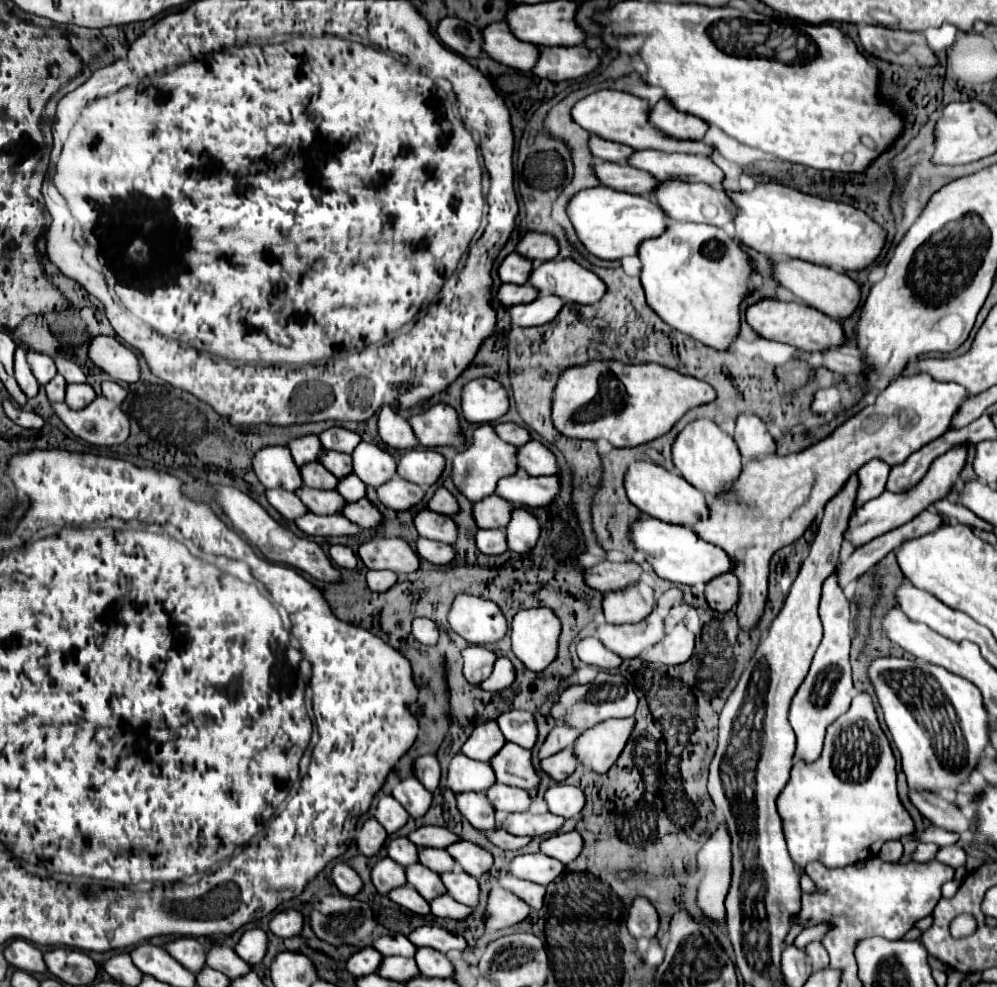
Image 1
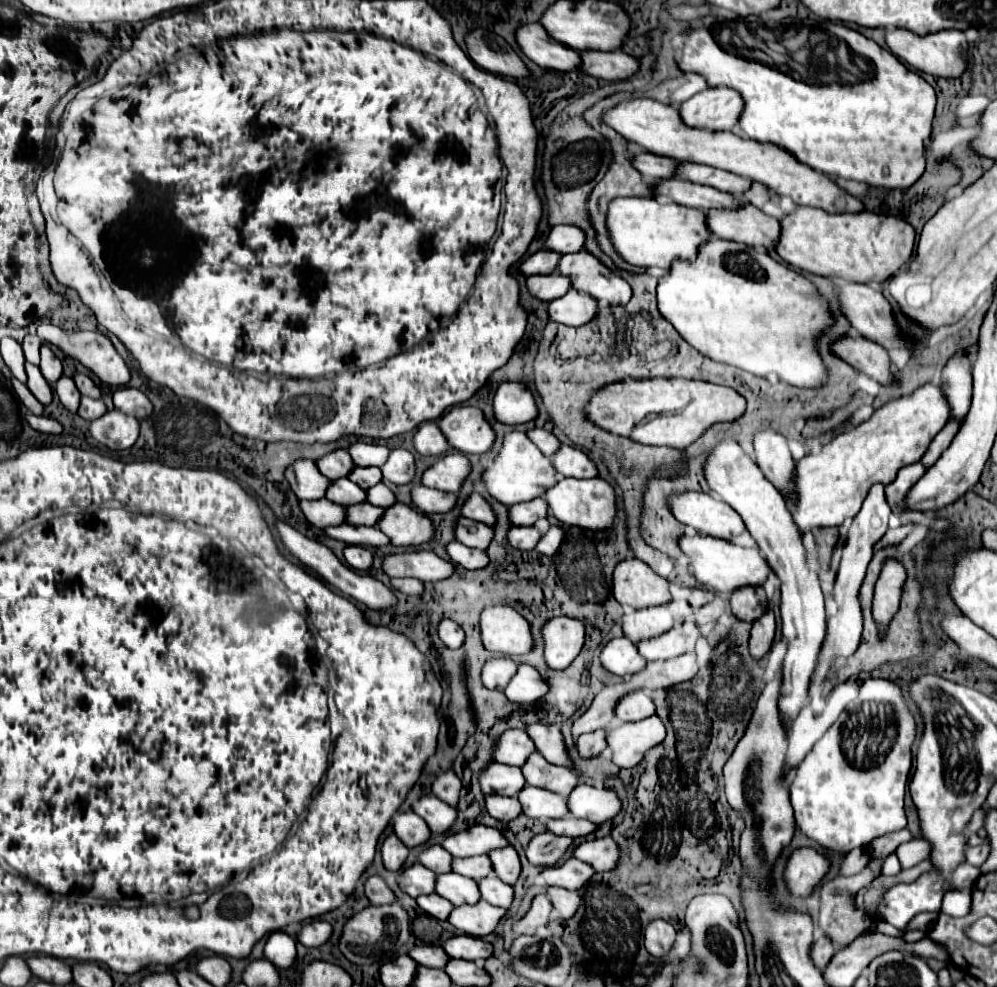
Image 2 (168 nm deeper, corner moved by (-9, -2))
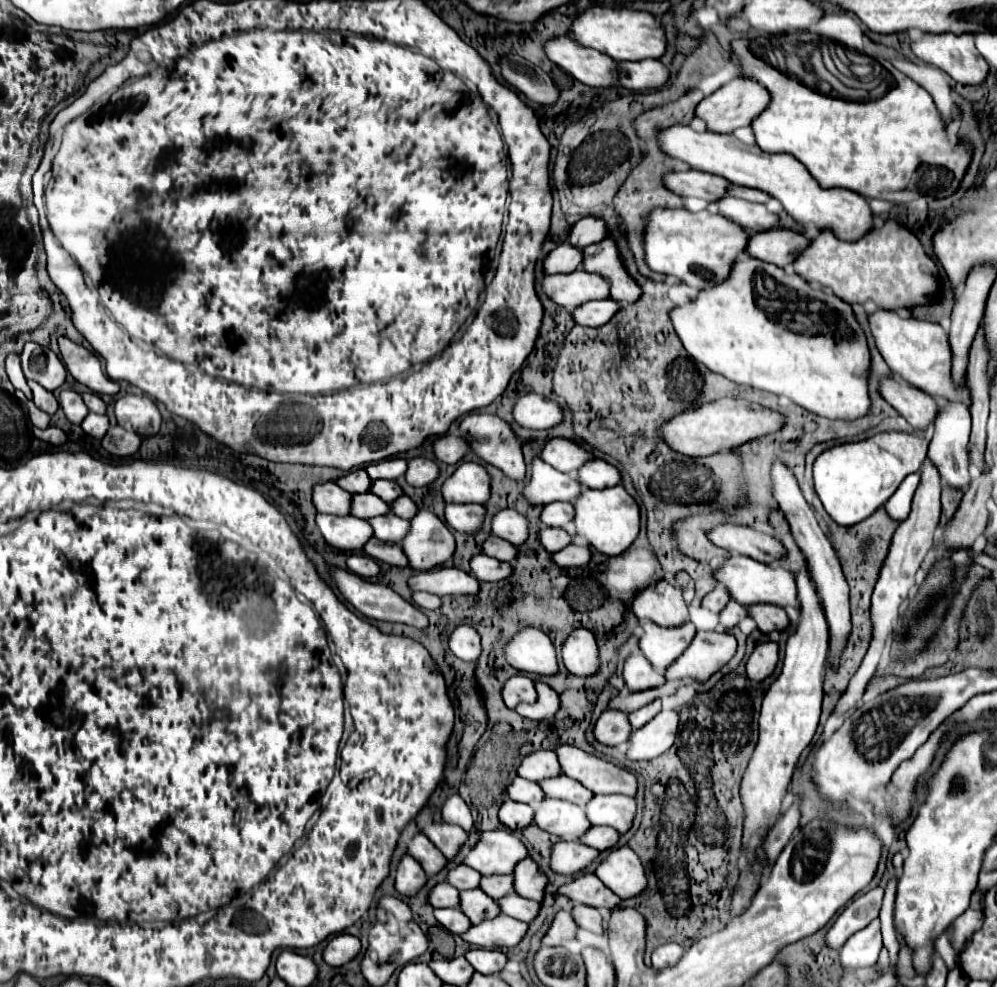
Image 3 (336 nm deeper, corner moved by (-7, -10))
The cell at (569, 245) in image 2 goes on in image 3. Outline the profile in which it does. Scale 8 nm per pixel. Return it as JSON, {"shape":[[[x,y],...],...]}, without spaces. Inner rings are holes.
{"shape":[[[597,216],[581,218],[581,222],[577,222],[569,232],[569,242],[577,248],[597,244],[603,238],[607,238],[607,224],[603,222],[603,218]]]}

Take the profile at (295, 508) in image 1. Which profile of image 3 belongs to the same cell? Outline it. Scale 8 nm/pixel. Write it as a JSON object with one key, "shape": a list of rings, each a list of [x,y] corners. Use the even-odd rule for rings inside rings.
{"shape":[[[317,514],[317,526],[323,538],[339,548],[359,552],[363,550],[365,542],[373,538],[373,530],[369,528],[367,520],[353,518],[353,516],[331,516],[331,514]]]}

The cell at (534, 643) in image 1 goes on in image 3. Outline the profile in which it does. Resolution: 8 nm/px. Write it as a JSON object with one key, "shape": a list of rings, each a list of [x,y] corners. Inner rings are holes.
{"shape":[[[577,628],[563,644],[563,664],[575,676],[593,676],[599,670],[599,648],[587,628]]]}

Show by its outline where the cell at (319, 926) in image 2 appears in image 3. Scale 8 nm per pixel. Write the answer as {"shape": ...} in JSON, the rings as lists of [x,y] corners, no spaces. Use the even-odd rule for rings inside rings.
{"shape":[[[339,934],[327,944],[323,958],[331,966],[343,966],[343,964],[351,962],[353,958],[357,958],[359,952],[361,952],[359,938],[355,938],[351,934]]]}

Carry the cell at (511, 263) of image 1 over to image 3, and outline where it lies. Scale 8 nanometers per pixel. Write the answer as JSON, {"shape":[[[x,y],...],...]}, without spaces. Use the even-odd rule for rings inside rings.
{"shape":[[[563,242],[557,246],[547,258],[545,258],[545,272],[557,274],[557,272],[575,272],[581,268],[581,250],[575,246],[569,246],[569,242]]]}

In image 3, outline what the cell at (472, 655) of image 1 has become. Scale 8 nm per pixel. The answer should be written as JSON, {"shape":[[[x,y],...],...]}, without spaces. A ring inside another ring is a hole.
{"shape":[[[525,674],[509,678],[505,682],[505,686],[503,686],[503,700],[505,700],[505,704],[509,708],[515,708],[519,702],[533,704],[537,700],[535,682],[529,676],[525,676]]]}

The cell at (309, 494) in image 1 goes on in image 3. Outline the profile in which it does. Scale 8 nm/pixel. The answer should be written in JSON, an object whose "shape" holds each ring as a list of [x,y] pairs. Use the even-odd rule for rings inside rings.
{"shape":[[[395,514],[381,516],[381,518],[371,518],[369,524],[373,526],[375,538],[379,538],[383,542],[395,542],[395,544],[399,544],[401,538],[405,538],[405,534],[409,532],[409,520],[397,518]]]}

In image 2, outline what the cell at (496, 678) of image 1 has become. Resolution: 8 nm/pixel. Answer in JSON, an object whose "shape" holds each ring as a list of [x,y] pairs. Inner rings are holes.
{"shape":[[[519,664],[515,676],[505,686],[503,692],[511,702],[529,704],[529,702],[539,700],[543,694],[547,694],[547,690],[549,690],[547,682],[541,678],[541,674],[533,666]]]}

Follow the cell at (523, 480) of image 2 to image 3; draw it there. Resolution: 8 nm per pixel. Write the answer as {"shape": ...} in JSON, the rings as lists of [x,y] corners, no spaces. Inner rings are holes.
{"shape":[[[535,458],[531,478],[523,490],[529,504],[551,504],[557,500],[573,502],[581,494],[581,482],[569,474],[553,470],[541,458]]]}

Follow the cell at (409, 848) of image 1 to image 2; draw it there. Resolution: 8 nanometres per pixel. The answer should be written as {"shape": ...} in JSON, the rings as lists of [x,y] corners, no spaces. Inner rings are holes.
{"shape":[[[427,844],[419,854],[417,860],[427,866],[429,870],[433,870],[435,874],[443,874],[443,872],[451,872],[451,854],[447,854],[445,848],[441,848],[439,844]]]}

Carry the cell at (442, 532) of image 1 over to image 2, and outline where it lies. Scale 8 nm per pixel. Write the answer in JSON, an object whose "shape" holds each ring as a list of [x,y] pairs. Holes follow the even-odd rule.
{"shape":[[[459,516],[459,520],[455,522],[455,540],[469,546],[469,548],[479,548],[479,550],[487,550],[491,538],[493,538],[493,528],[483,524],[483,522],[475,522],[475,520],[467,520],[463,516]]]}

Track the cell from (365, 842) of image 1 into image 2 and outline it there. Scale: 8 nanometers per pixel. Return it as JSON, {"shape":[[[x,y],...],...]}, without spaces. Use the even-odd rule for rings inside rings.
{"shape":[[[389,834],[381,844],[381,858],[387,870],[401,870],[407,854],[409,848],[395,834]]]}

